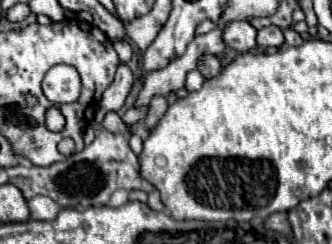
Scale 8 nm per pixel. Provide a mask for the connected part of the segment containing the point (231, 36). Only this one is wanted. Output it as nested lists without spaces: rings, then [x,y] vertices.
[[[231,21],[223,31],[227,47],[237,53],[249,53],[257,47],[257,29],[249,21]]]

